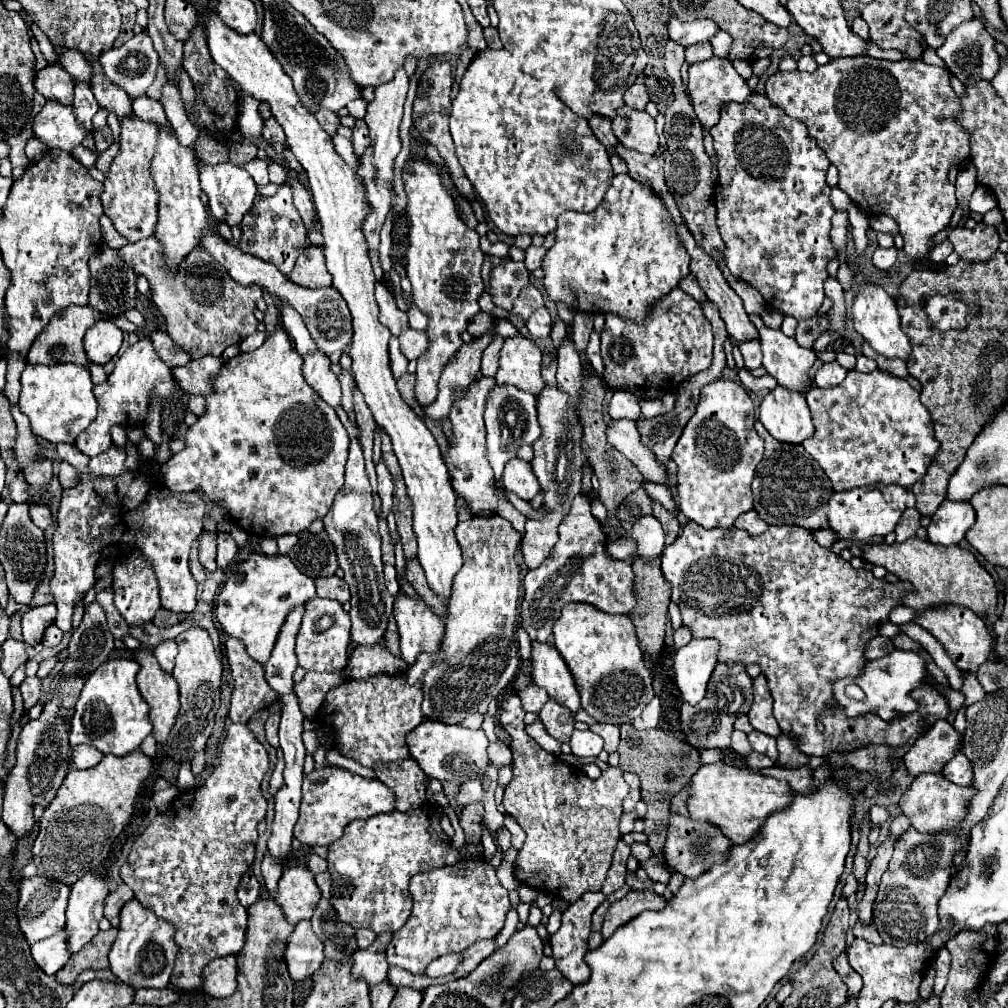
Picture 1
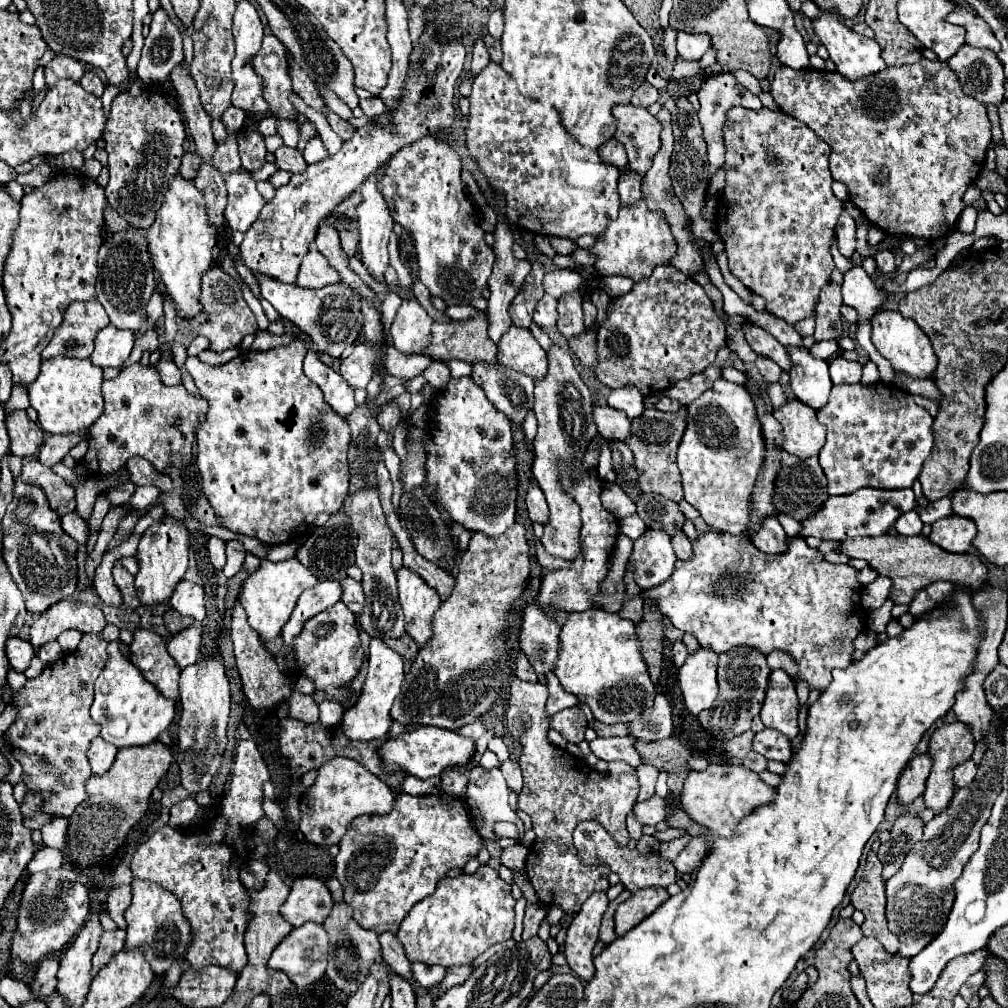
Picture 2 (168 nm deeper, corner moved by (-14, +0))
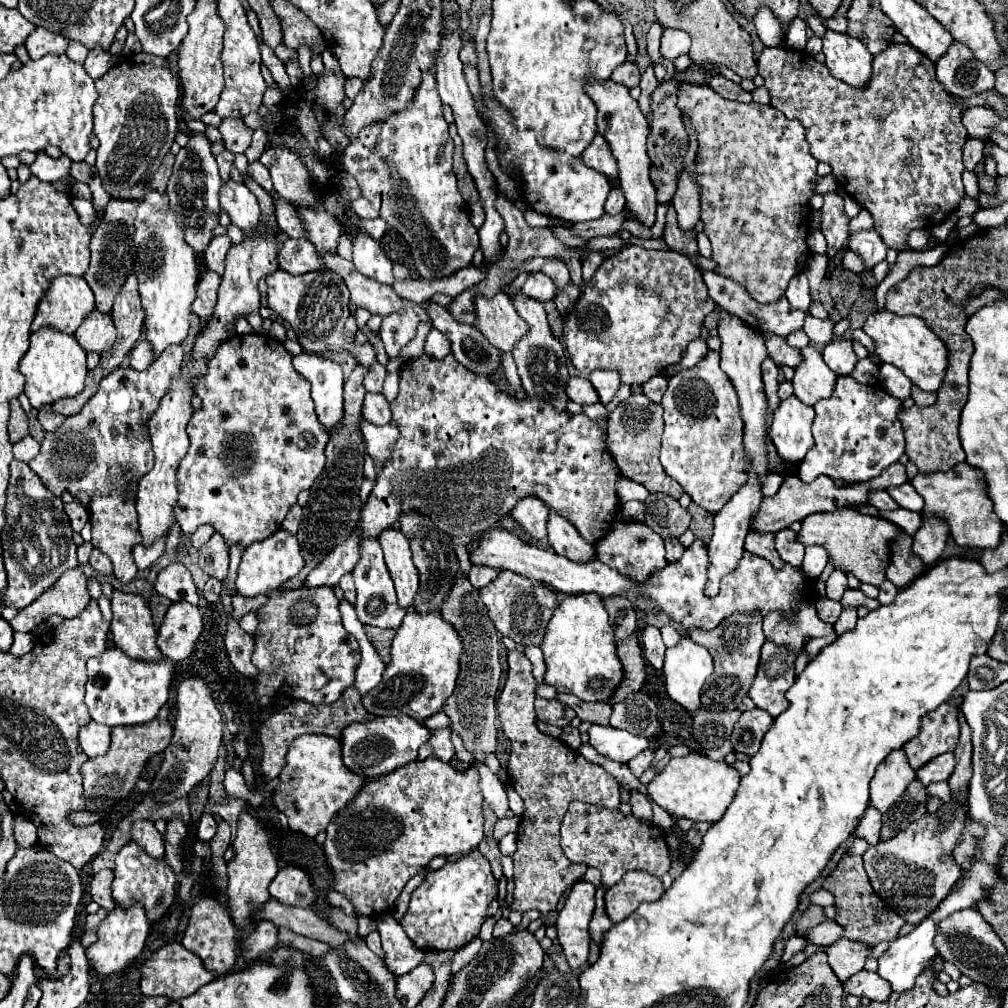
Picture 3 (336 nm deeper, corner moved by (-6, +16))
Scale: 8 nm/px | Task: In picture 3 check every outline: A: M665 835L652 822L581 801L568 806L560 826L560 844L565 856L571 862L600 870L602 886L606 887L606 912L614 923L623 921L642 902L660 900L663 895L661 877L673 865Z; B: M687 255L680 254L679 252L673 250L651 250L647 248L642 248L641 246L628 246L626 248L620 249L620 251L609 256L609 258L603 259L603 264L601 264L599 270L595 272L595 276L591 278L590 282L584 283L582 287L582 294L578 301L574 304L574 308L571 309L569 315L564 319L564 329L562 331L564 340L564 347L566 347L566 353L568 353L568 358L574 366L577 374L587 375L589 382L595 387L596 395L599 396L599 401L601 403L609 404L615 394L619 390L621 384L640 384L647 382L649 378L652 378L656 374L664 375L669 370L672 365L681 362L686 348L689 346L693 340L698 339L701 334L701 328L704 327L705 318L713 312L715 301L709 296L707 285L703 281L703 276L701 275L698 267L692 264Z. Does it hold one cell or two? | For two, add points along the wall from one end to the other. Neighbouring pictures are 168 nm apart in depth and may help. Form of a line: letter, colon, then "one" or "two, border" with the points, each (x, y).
A: two, border (660, 879), (648, 871), (632, 869), (606, 889)
B: two, border (586, 374), (595, 369), (606, 368), (615, 370), (622, 383)

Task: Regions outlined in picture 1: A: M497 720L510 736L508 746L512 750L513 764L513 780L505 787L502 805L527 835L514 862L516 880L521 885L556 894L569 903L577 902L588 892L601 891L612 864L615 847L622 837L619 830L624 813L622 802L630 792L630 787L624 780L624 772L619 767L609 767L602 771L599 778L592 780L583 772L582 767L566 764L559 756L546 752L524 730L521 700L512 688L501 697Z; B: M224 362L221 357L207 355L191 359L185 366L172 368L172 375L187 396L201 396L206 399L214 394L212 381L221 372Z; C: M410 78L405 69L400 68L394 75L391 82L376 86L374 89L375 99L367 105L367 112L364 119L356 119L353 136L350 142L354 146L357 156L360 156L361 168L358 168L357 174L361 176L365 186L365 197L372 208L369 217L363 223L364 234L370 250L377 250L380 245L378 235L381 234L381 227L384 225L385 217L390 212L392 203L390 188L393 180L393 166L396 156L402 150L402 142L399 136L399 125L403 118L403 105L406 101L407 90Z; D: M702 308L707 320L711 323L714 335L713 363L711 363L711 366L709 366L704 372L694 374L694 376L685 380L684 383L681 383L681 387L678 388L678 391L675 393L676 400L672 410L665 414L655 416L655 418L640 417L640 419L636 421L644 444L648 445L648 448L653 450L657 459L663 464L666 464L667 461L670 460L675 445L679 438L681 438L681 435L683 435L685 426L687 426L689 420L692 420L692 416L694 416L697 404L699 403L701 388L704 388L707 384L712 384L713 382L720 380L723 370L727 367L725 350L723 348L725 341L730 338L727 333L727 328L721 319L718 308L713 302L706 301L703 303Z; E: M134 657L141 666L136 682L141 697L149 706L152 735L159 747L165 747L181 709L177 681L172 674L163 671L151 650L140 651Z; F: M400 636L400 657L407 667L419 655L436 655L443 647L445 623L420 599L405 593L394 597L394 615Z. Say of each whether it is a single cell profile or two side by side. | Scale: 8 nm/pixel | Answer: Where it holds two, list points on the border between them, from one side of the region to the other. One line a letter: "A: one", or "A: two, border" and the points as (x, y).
A: one
B: one
C: two, border (364, 119), (363, 121), (369, 132), (369, 144), (360, 156)
D: one
E: one
F: one

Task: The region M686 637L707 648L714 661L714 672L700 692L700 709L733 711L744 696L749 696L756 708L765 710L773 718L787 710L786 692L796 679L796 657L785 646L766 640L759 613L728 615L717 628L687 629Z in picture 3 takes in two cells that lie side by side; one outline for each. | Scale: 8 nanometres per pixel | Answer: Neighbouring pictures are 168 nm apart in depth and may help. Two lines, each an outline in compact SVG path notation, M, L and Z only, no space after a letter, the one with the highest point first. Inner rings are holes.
M759 613L728 615L717 628L711 630L687 629L686 637L707 648L714 661L714 672L700 692L700 709L733 711L737 709L755 678L760 661L760 652L766 638Z
M765 641L760 661L748 696L756 708L765 710L773 718L787 710L786 692L796 679L796 657L785 646Z

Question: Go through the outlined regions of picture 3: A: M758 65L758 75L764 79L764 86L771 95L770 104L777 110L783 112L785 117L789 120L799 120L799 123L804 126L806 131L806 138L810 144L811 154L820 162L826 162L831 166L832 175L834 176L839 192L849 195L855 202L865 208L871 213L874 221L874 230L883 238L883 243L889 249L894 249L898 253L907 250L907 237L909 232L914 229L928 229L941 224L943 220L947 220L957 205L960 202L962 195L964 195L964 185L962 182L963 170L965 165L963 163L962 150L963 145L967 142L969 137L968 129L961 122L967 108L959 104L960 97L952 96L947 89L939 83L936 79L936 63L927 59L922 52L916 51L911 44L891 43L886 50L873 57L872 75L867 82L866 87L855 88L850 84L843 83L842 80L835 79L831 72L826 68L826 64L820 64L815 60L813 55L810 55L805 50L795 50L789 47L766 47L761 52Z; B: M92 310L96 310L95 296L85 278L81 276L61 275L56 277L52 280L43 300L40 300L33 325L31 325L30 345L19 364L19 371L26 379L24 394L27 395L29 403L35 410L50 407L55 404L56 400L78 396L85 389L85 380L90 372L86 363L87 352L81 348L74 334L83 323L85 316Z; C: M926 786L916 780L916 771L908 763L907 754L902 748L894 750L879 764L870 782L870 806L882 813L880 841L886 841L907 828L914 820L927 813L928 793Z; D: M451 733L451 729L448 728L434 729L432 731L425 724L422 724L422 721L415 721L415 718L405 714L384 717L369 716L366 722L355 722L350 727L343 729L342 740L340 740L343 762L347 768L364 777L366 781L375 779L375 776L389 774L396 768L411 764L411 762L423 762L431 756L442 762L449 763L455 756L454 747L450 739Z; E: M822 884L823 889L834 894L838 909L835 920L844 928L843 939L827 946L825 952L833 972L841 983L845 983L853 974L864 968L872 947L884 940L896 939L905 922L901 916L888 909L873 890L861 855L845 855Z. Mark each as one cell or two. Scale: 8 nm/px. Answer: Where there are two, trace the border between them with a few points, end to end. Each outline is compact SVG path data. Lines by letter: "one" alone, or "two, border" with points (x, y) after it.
A: one
B: two, border (32, 332), (44, 326), (49, 326), (73, 335)
C: two, border (915, 780), (898, 797), (882, 813)
D: two, border (432, 731), (430, 737), (418, 749), (418, 760)
E: two, border (843, 937), (866, 942), (871, 947)

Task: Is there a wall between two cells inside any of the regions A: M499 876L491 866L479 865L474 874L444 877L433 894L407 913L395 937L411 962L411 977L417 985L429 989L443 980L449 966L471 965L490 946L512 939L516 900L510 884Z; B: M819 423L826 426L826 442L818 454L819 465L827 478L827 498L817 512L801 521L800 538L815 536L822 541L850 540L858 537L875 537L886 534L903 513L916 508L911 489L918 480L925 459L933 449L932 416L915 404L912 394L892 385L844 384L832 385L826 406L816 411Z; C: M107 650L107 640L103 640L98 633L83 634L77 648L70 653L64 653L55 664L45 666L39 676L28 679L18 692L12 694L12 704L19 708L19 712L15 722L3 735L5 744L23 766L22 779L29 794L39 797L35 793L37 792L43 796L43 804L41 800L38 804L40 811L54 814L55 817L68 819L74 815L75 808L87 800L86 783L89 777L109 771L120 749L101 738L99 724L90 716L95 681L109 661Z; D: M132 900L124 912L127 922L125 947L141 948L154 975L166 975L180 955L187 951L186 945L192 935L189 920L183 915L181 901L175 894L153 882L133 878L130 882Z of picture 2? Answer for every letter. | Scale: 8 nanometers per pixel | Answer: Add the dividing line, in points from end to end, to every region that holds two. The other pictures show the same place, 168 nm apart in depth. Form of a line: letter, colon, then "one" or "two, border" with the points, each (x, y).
A: two, border (411, 962), (420, 961), (427, 964), (438, 964), (445, 968)
B: two, border (910, 488), (866, 486), (859, 487), (851, 493), (832, 495), (830, 497)
C: two, border (99, 736), (96, 736), (86, 749), (85, 755), (92, 774)
D: one

